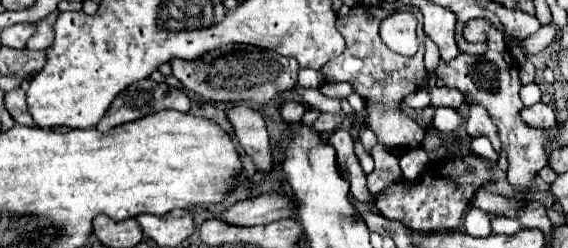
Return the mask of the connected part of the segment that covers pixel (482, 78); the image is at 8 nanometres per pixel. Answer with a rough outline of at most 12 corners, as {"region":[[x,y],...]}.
{"region":[[484,18],[464,38],[484,58],[440,62],[438,78],[498,126],[516,194],[534,188],[550,136],[520,120],[518,62]]}

